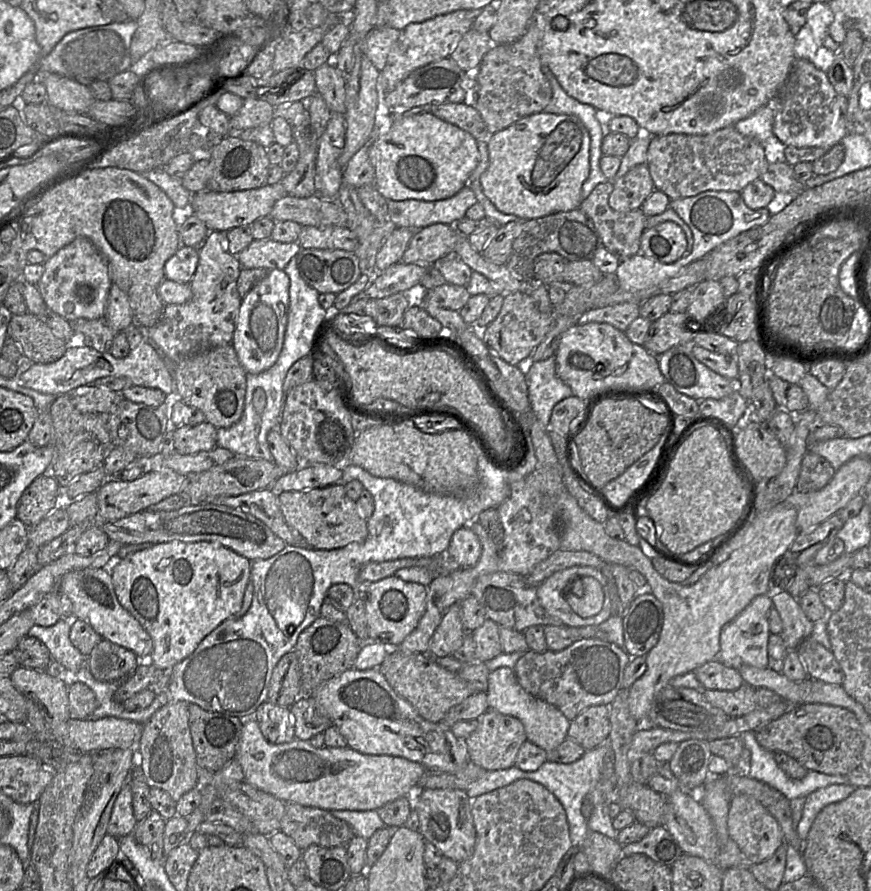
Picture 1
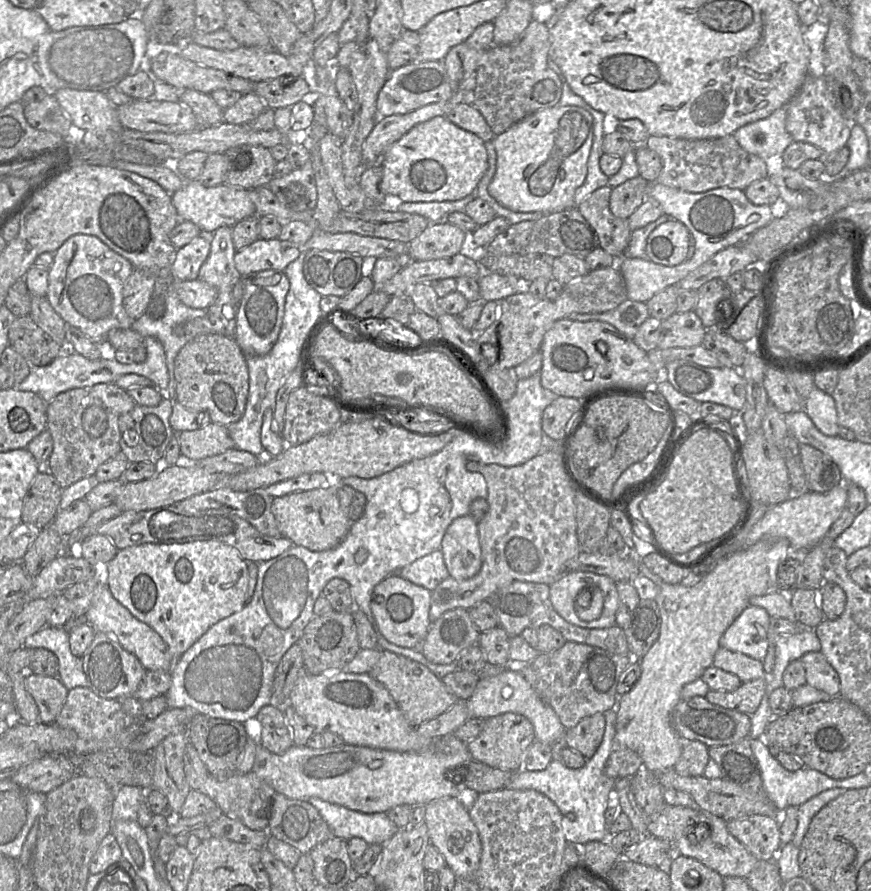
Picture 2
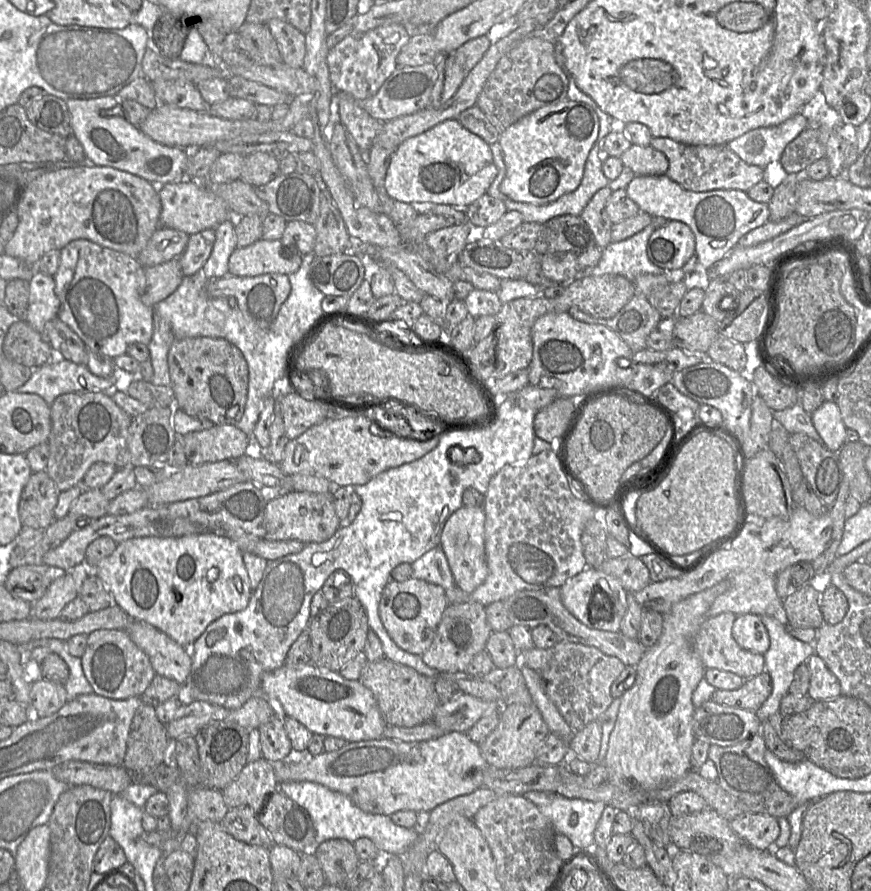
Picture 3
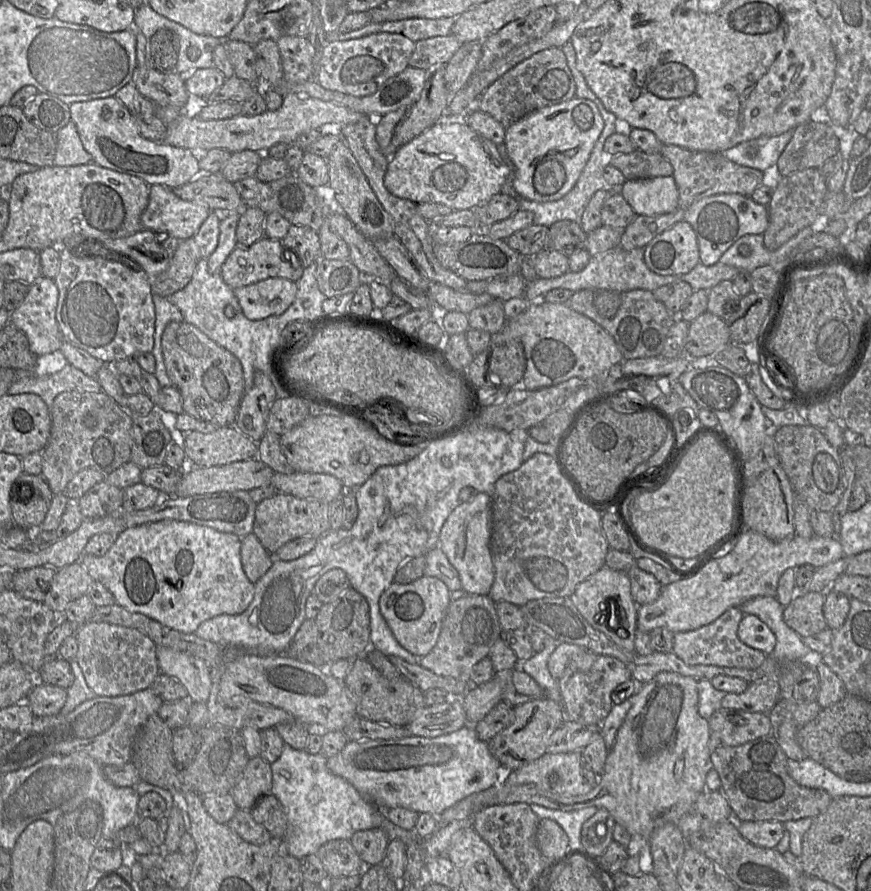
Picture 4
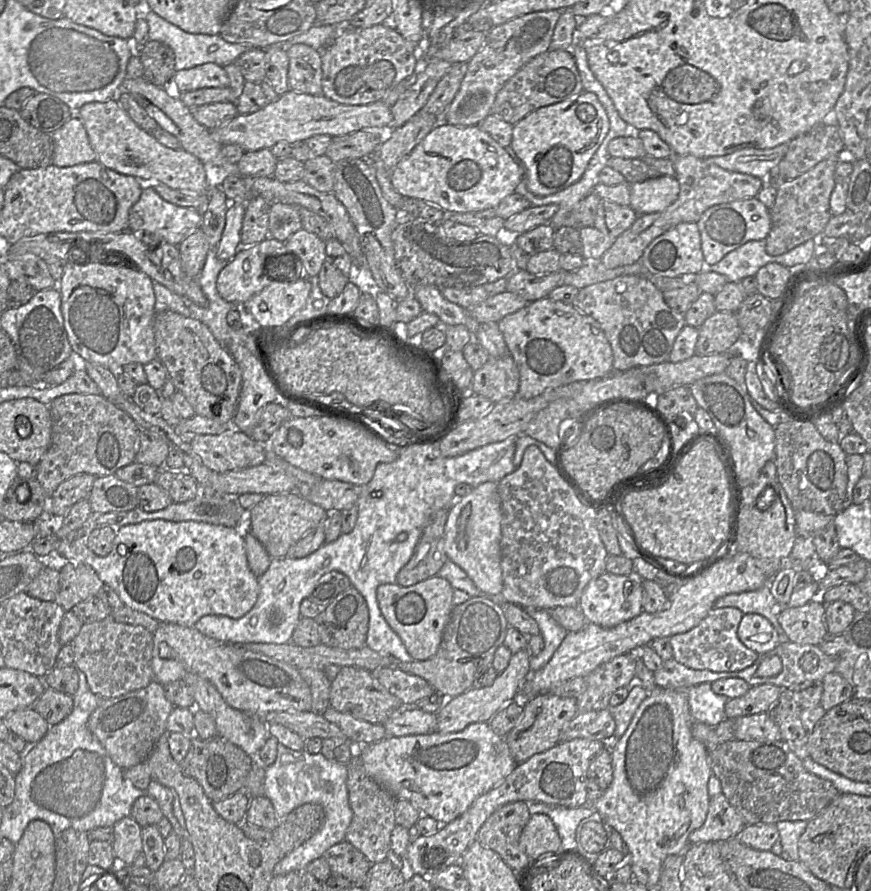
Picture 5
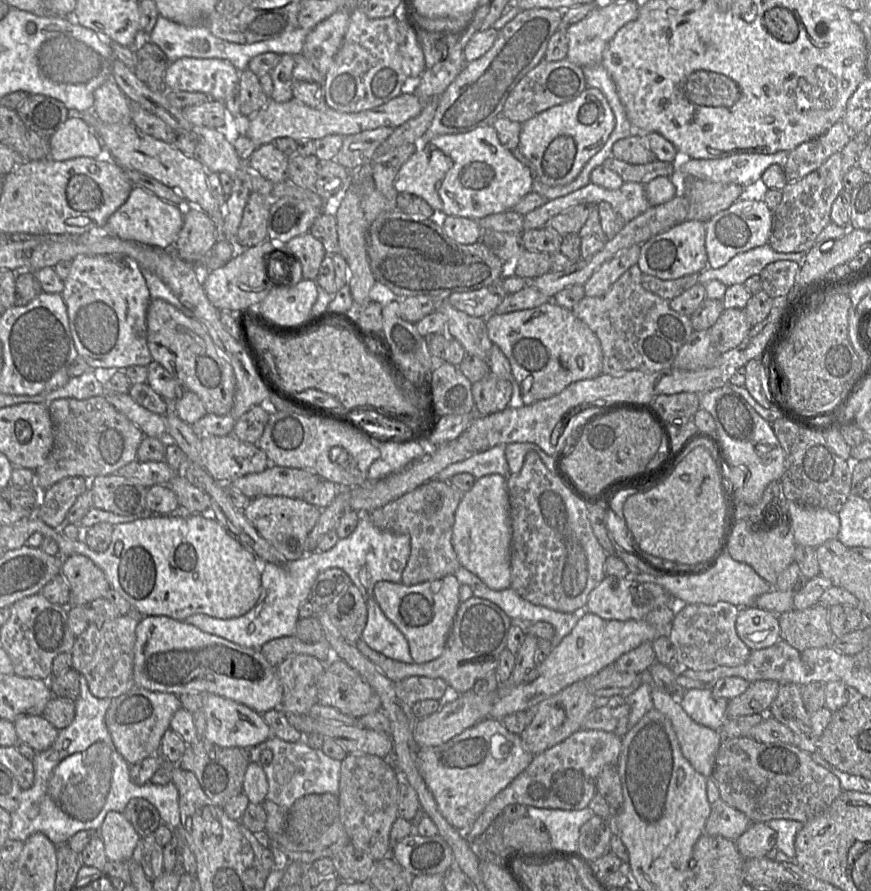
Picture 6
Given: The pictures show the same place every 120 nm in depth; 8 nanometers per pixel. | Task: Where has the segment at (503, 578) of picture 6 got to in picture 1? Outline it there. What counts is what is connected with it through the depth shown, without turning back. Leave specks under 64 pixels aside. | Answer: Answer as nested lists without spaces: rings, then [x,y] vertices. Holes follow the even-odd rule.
[[[463,526],[452,535],[446,554],[460,568],[473,567],[481,556],[481,544],[469,526]]]

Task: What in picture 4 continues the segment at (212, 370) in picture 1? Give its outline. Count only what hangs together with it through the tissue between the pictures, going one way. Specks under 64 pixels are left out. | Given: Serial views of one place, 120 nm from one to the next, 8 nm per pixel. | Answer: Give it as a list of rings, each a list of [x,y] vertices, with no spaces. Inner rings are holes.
[[[185,321],[167,324],[162,334],[162,352],[172,386],[175,386],[182,396],[183,411],[198,420],[219,427],[234,426],[245,393],[243,368],[239,359],[211,340],[200,329]]]

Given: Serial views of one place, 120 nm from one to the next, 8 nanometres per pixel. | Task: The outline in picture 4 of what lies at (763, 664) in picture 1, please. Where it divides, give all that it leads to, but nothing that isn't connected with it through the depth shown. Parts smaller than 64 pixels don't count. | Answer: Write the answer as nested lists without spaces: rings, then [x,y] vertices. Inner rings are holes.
[[[744,614],[739,623],[737,635],[747,646],[771,656],[776,645],[776,636],[760,618]]]

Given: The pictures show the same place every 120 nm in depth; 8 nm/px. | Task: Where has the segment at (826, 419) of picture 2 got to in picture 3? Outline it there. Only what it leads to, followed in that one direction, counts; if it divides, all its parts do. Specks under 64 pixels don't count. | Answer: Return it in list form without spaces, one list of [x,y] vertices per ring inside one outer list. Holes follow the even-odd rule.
[[[824,401],[811,414],[813,425],[824,442],[824,446],[831,452],[838,453],[845,444],[846,426],[843,423],[838,405]]]

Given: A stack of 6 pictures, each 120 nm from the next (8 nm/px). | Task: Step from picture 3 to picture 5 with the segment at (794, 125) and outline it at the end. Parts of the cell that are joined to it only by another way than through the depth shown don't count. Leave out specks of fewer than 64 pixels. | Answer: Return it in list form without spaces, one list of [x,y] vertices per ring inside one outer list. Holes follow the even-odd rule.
[[[783,143],[770,149],[744,148],[724,156],[709,157],[706,160],[727,171],[760,178],[764,180],[765,185],[765,179],[776,170],[788,150],[788,145],[789,143]]]

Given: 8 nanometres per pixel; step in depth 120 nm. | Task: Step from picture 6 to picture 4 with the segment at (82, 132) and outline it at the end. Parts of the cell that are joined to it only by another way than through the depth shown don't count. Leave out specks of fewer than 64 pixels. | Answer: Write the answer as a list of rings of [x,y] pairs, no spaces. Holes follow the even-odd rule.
[[[72,120],[55,135],[57,146],[53,165],[77,166],[93,162],[92,156],[84,148],[76,125]]]

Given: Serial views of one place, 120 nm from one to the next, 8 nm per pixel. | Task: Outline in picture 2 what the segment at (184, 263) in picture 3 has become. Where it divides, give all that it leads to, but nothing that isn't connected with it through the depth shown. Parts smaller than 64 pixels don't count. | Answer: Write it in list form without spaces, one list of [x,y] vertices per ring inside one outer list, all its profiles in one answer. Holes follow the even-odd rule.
[[[201,233],[187,245],[176,249],[169,268],[172,280],[197,280],[199,270],[210,252],[210,236]]]

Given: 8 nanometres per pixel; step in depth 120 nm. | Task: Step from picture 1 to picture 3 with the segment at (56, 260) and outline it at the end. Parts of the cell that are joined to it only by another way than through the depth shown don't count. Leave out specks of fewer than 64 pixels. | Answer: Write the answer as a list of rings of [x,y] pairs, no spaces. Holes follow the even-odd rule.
[[[73,240],[61,249],[59,267],[53,278],[60,300],[58,318],[79,336],[88,350],[114,359],[126,354],[130,344],[150,343],[155,311],[140,300],[145,267],[136,257],[90,240]]]

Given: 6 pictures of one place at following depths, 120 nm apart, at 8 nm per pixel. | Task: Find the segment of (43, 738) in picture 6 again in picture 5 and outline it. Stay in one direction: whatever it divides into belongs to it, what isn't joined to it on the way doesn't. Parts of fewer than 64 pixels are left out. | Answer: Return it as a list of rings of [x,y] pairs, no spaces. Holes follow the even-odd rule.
[[[32,706],[11,712],[3,720],[9,730],[24,739],[28,745],[39,742],[50,727]]]

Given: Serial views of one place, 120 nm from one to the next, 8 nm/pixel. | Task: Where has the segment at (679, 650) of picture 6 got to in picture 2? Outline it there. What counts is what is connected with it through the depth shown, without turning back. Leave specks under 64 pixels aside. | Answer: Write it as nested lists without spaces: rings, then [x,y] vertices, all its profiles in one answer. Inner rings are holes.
[[[720,647],[715,653],[713,666],[736,675],[742,683],[764,678],[763,662],[740,652]]]

